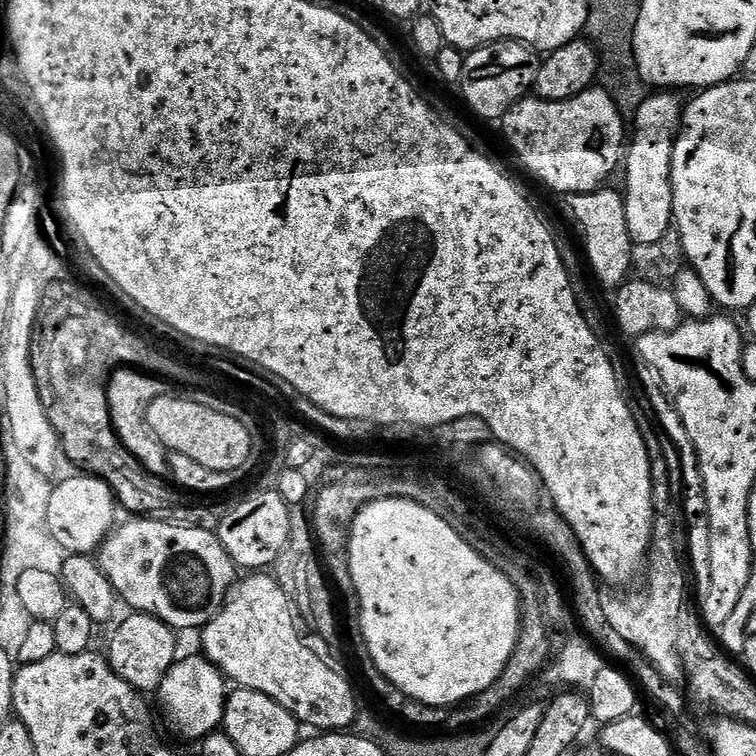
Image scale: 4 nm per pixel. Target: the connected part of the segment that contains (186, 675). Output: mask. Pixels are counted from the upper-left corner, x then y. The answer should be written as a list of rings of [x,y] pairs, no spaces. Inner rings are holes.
[[[200,654],[188,656],[185,660],[184,657],[177,659],[172,669],[162,678],[158,689],[160,708],[169,726],[178,735],[193,742],[203,740],[223,725],[224,707],[228,704],[229,695],[230,688],[224,673]]]

